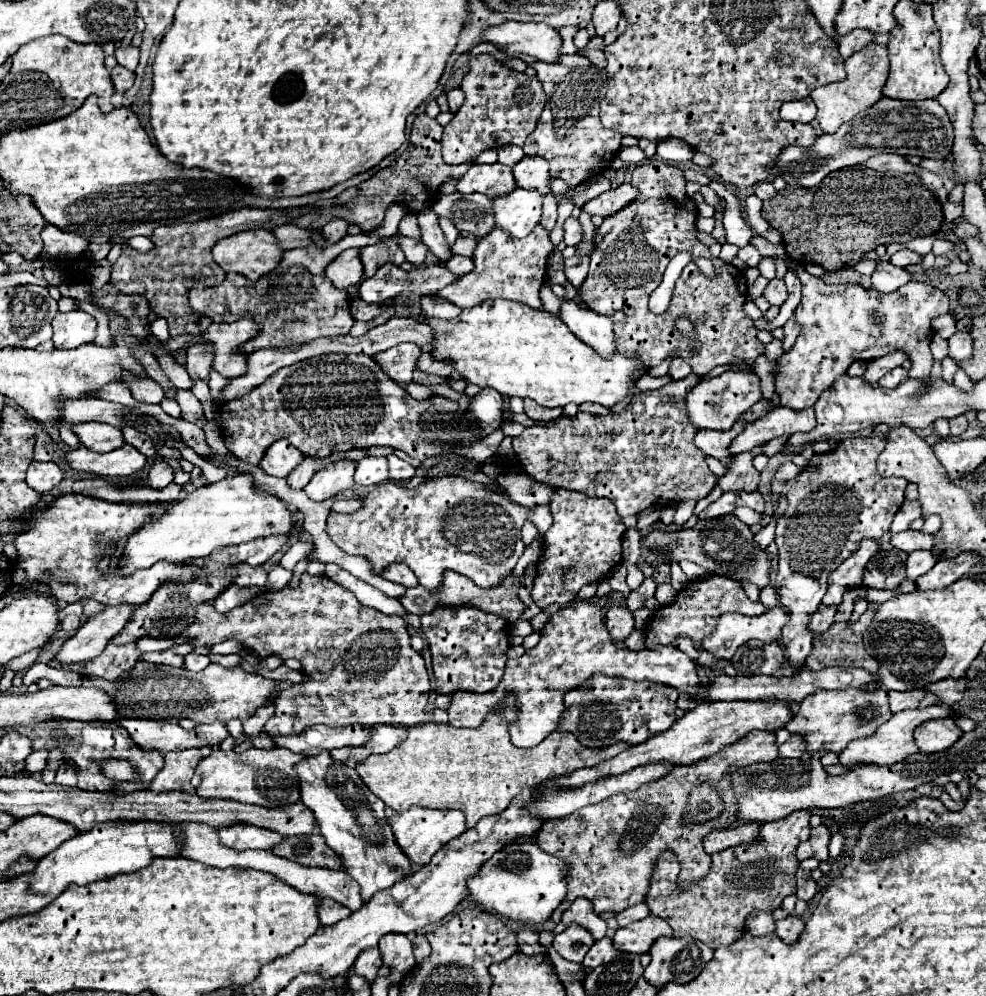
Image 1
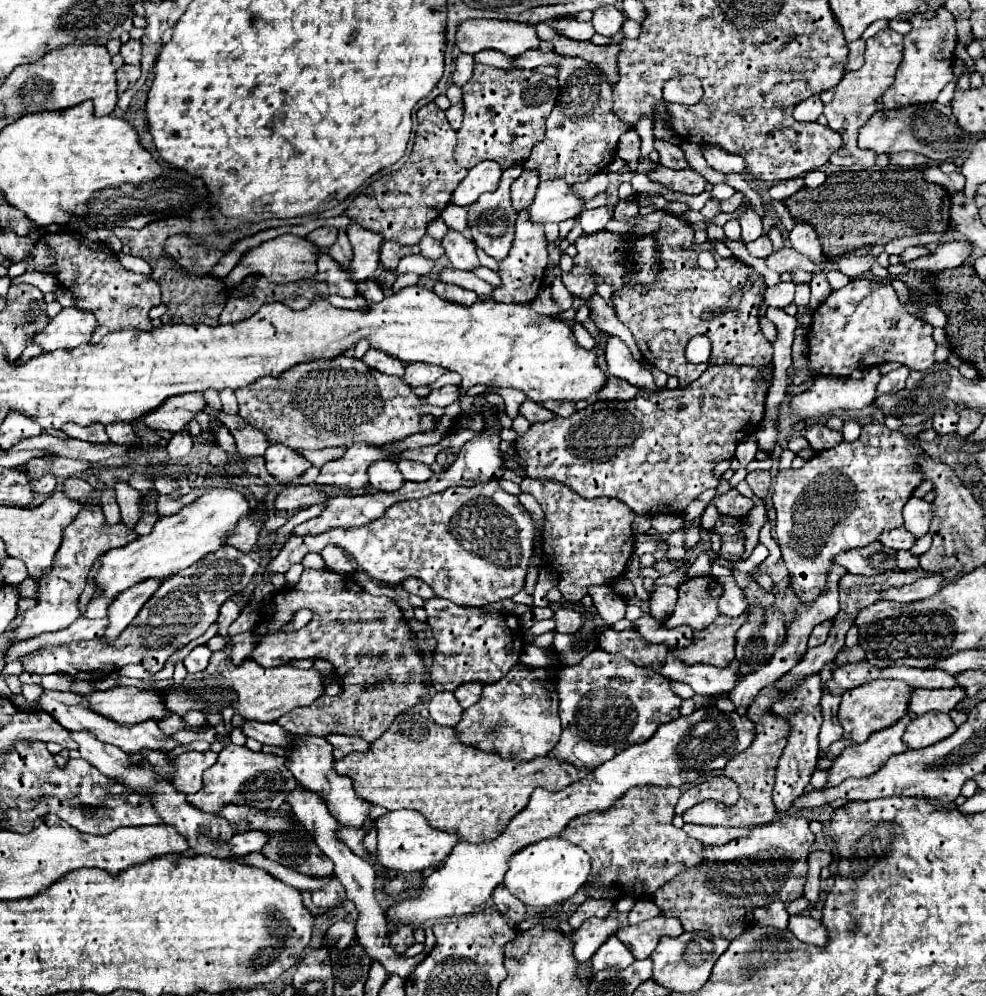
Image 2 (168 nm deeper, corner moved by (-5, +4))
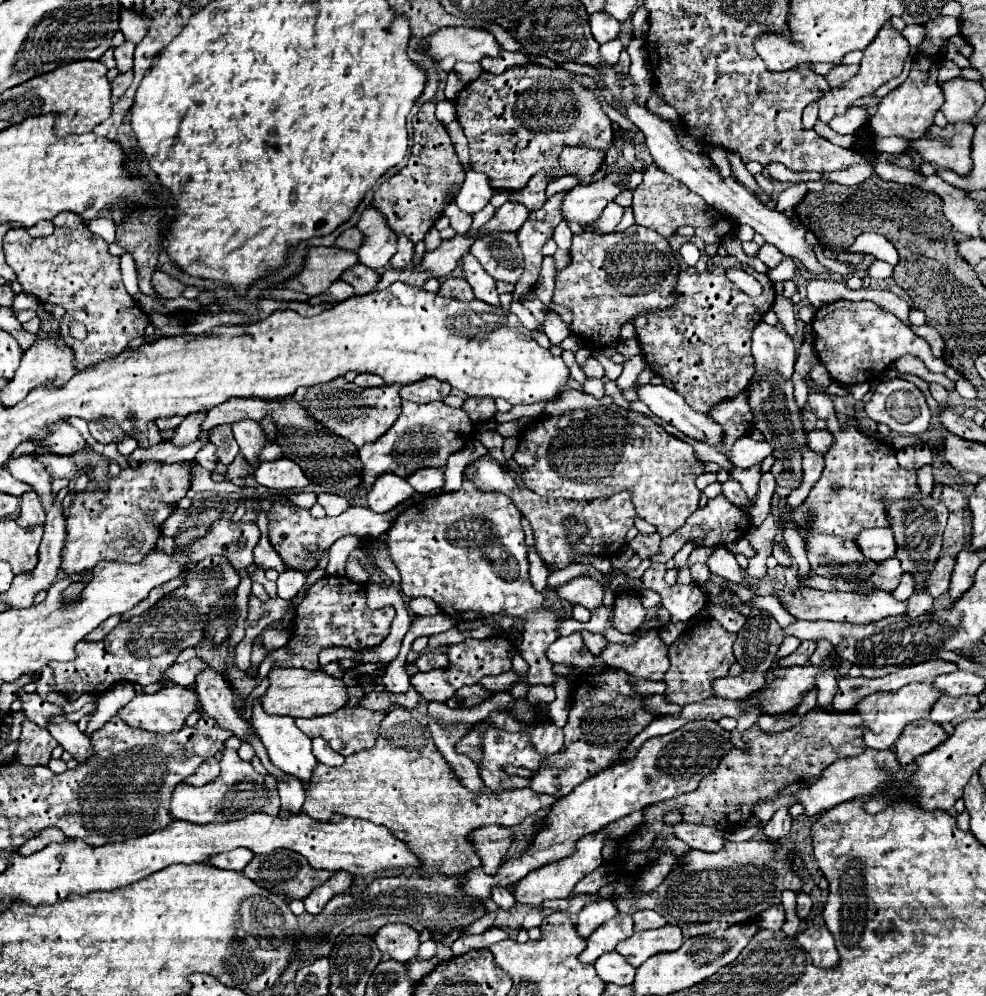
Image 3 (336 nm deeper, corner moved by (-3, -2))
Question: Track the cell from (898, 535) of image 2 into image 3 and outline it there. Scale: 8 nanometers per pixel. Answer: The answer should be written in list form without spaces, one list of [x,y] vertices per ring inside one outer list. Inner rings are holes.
[[[869,528],[869,530],[861,530],[855,536],[855,544],[863,552],[863,556],[867,556],[869,560],[875,560],[875,562],[893,558],[893,552],[897,548],[893,544],[893,534],[889,532],[889,528]]]

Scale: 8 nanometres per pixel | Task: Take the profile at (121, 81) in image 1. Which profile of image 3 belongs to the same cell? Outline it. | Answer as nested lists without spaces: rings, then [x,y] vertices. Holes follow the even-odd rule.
[[[125,72],[125,74],[119,74],[115,80],[113,80],[113,98],[119,98],[125,94],[125,90],[129,88],[129,84],[133,82],[133,72]]]

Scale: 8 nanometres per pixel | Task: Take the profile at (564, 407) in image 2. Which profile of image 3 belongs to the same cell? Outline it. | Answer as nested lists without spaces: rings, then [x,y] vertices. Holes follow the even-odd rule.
[[[569,390],[561,394],[563,398],[559,398],[559,402],[553,402],[545,408],[545,414],[553,416],[553,414],[563,414],[567,410],[575,410],[575,408],[593,408],[593,406],[609,406],[613,404],[611,396],[605,396],[601,400],[595,400],[593,396],[585,396],[579,390]]]

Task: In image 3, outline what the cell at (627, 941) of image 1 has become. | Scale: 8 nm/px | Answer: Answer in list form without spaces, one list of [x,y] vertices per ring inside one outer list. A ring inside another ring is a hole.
[[[665,926],[657,930],[643,930],[635,932],[629,940],[623,940],[617,944],[617,952],[635,968],[639,968],[647,958],[661,954],[661,952],[673,952],[681,948],[683,934],[679,926]]]

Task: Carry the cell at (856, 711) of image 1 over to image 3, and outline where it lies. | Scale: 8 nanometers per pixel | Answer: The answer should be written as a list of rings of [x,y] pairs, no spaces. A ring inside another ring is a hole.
[[[913,682],[897,692],[877,692],[877,696],[861,700],[861,704],[857,704],[857,712],[865,722],[865,744],[875,750],[889,750],[907,724],[929,716],[929,710],[941,696],[943,692],[931,682]]]

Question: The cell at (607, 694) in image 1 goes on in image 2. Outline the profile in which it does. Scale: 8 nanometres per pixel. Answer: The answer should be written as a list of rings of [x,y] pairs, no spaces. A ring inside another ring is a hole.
[[[601,648],[575,666],[563,666],[557,690],[563,734],[551,754],[575,766],[597,768],[621,750],[649,740],[661,724],[679,718],[681,698],[671,690],[671,680]]]

